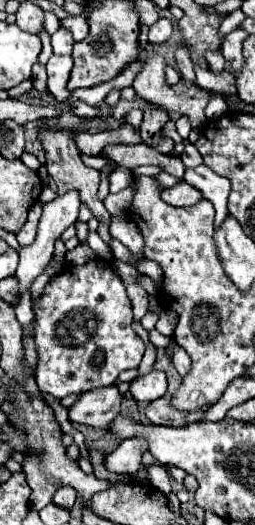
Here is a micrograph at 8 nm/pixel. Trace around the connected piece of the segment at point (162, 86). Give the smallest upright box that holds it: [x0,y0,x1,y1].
[132,51,210,129]

